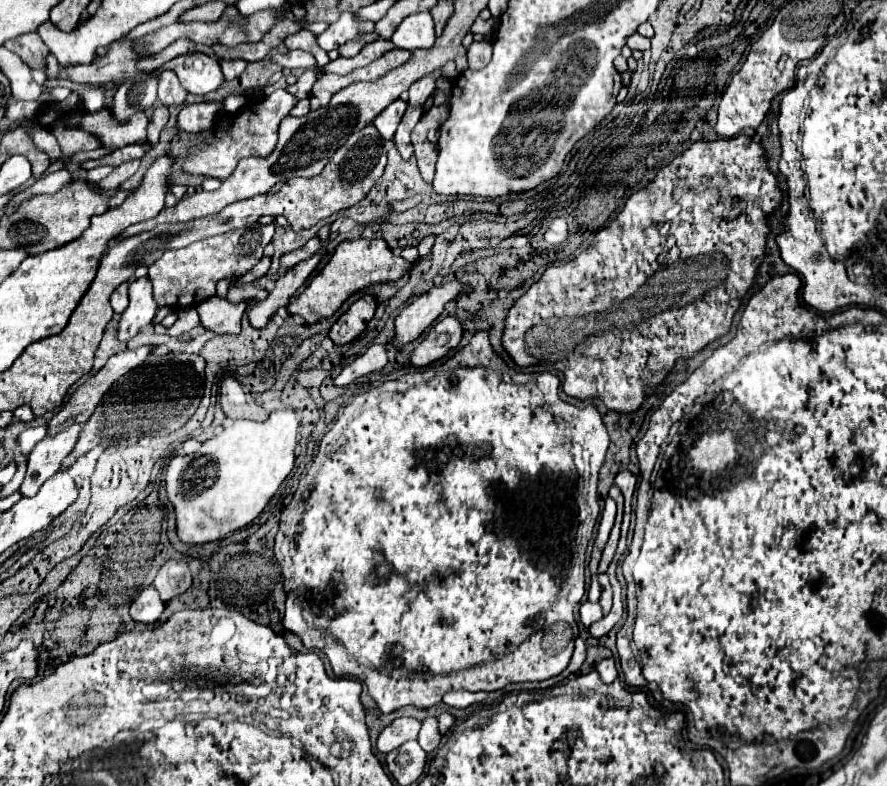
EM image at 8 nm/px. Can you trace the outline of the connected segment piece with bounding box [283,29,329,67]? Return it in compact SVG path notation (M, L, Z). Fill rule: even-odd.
M301 29L301 31L297 31L295 35L289 35L283 43L287 45L287 49L303 49L303 51L309 51L311 55L315 55L319 67L325 67L325 65L329 63L327 51L323 51L323 49L317 45L317 35L311 33L309 29Z

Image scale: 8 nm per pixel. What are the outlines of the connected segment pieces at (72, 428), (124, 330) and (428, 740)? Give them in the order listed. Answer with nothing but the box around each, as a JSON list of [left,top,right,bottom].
[[21,423,83,497],[119,277,157,341],[417,717,441,753]]

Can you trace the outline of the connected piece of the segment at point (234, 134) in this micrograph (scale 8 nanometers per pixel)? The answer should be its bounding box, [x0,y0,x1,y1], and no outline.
[183,87,297,179]

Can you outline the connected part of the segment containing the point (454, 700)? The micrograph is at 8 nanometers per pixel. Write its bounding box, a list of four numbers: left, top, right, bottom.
[443,689,489,709]

